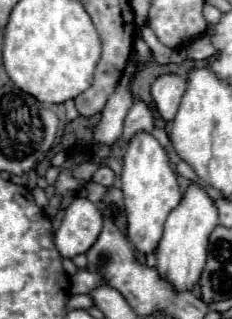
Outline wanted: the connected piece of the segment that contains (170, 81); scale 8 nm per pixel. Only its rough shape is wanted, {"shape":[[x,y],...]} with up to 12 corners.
{"shape":[[162,75],[152,99],[164,121],[174,119],[186,79]]}

